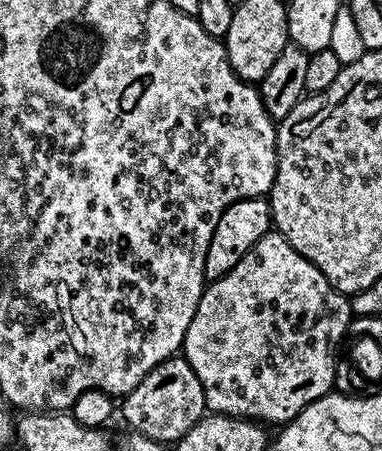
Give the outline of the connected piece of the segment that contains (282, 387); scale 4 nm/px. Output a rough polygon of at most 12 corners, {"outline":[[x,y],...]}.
{"outline":[[271,230],[181,351],[211,413],[285,426],[334,388],[349,299]]}

